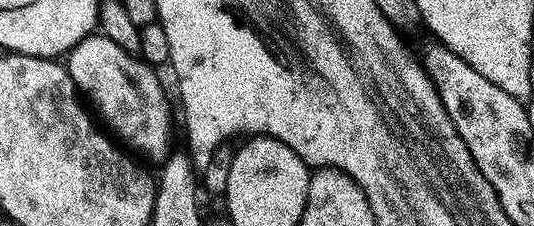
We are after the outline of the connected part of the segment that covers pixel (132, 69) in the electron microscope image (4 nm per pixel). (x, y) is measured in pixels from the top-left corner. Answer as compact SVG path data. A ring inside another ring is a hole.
M92 34L71 49L66 57L65 65L78 91L84 97L88 96L90 102L107 124L106 129L128 151L137 152L149 158L157 158L157 160L164 159L170 153L171 110L156 72L141 61L140 57L131 55L123 48L119 48L113 40L109 40L102 34Z

